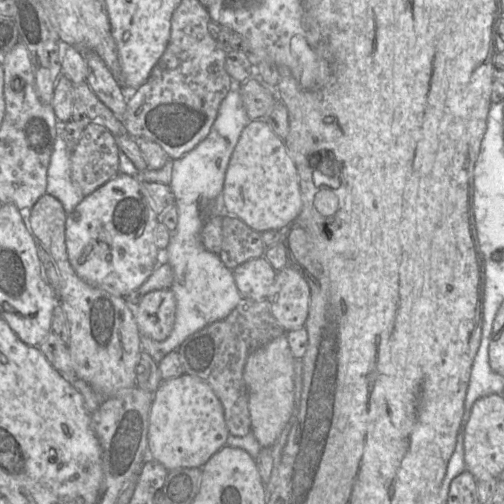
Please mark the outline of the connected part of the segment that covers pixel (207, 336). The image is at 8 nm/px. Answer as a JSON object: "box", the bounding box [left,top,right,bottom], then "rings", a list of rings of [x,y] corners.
{"box":[176,298,286,437],"rings":[[[242,298],[226,318],[213,322],[189,336],[176,350],[184,374],[195,376],[206,382],[221,402],[229,434],[243,437],[251,431],[248,389],[243,378],[248,356],[286,333],[272,315],[267,299],[251,301]]]}

